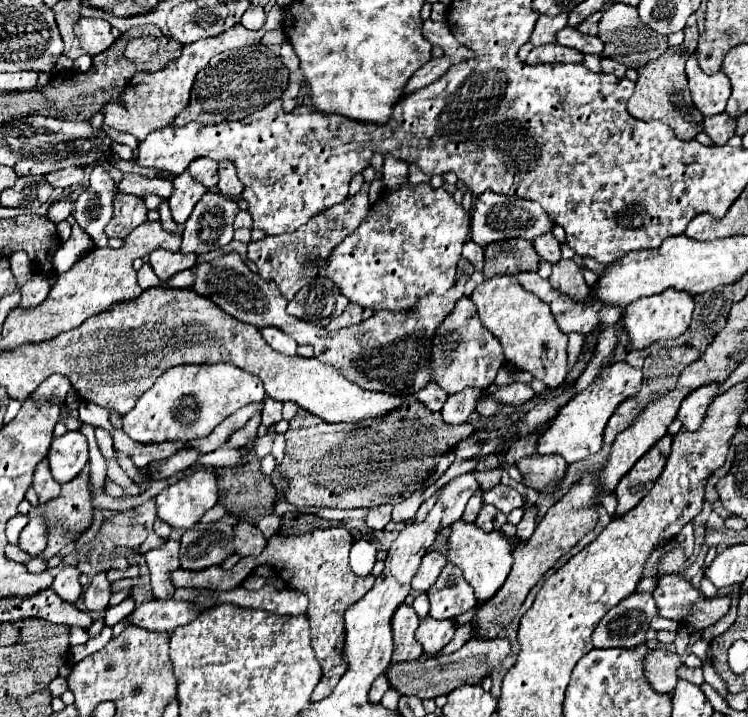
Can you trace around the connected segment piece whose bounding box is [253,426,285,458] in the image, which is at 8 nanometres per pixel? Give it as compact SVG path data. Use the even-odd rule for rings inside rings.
M275 426L275 428L269 428L265 436L257 436L257 438L255 438L253 452L255 452L259 458L271 452L271 444L273 444L273 434L275 434L275 432L285 432L285 430L279 430L279 428Z

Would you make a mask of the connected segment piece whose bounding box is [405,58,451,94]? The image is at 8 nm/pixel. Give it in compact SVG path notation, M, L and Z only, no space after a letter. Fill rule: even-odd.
M435 58L435 60L429 60L425 66L421 66L421 68L409 78L409 82L405 84L405 94L411 94L413 90L423 88L423 86L435 82L449 66L451 66L451 62L449 62L447 58Z

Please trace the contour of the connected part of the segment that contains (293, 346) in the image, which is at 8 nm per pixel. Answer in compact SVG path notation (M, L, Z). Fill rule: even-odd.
M263 328L261 330L263 338L267 340L269 346L273 346L277 352L283 352L283 354L297 354L297 348L299 344L285 332L277 330L277 328Z

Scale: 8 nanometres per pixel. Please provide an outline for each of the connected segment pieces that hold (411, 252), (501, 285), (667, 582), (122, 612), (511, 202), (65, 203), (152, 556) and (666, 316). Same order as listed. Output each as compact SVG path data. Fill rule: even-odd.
M405 180L399 188L385 188L383 196L371 204L369 216L359 224L357 232L337 244L319 276L331 278L337 288L351 300L371 310L413 310L423 296L445 294L457 282L457 264L461 248L469 234L469 214L443 188L431 188L427 182L411 186Z
M493 276L479 284L471 302L477 306L481 324L501 342L505 362L527 370L549 388L563 384L567 376L567 334L563 334L545 302L523 290L511 276Z
M679 574L661 576L653 598L657 602L659 616L677 622L689 622L695 628L707 628L715 624L727 614L731 604L731 596L705 598Z
M131 598L123 600L119 606L107 608L107 610L105 610L105 622L107 622L109 626L113 626L113 624L115 624L115 622L119 622L121 618L129 616L129 612L133 612L133 600L131 600ZM111 610L113 610L113 614L111 614Z
M483 192L475 200L475 208L471 214L471 240L477 242L479 246L487 246L497 240L505 238L523 238L523 240L533 240L539 234L549 232L553 222L545 216L543 208L539 208L537 202L529 202L517 196L503 196L495 192Z
M63 198L63 200L55 202L55 204L49 208L47 218L57 224L57 222L61 222L61 220L67 220L67 216L71 214L71 210L73 210L73 202L67 200L67 198Z
M165 540L159 548L145 552L145 562L151 576L151 588L155 598L171 598L175 592L171 572L179 570L179 542Z
M667 288L661 294L645 296L645 298L635 300L633 304L629 304L623 310L621 322L623 322L623 328L625 328L627 336L629 336L631 346L637 348L637 350L643 350L645 346L649 346L655 340L671 340L671 338L677 338L679 334L683 334L685 328L689 326L691 314L693 314L693 298L691 298L691 294Z

